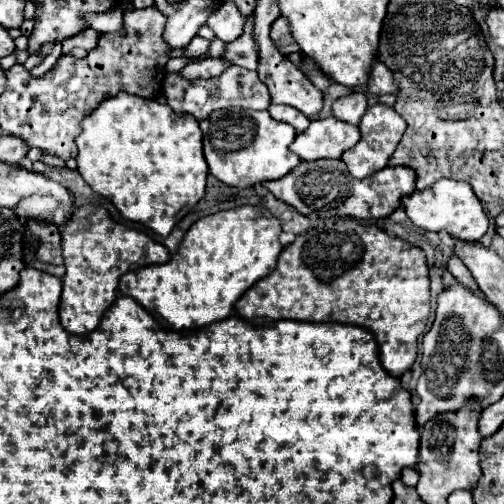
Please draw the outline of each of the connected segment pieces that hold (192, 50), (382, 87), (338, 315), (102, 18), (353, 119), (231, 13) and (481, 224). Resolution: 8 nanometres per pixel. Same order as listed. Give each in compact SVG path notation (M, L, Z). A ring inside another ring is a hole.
M196 35L187 46L184 56L197 59L205 55L210 45L210 41Z
M380 62L372 64L372 76L368 78L368 92L372 94L386 94L386 92L396 92L396 82L392 72L388 72L388 68Z
M340 218L330 230L308 230L280 256L272 274L258 280L238 302L236 310L244 318L270 318L270 320L302 320L302 322L340 322L368 328L378 342L380 360L386 372L402 376L408 372L418 354L418 336L424 332L430 314L430 280L428 260L422 248L406 240L392 238L378 226L364 226L350 218Z
M112 8L104 14L86 14L84 18L98 32L122 32L124 30L122 16L124 12L120 8Z
M352 92L352 94L346 94L342 98L338 98L334 104L332 104L332 114L342 120L342 122L350 122L350 124L360 124L360 118L362 114L366 112L368 108L368 102L366 102L366 96L362 92Z
M220 4L216 12L210 14L206 26L212 28L216 38L224 42L232 42L240 38L240 32L244 32L244 16L238 12L234 4Z
M444 178L444 180L438 180L436 184L432 184L432 188L416 190L412 194L412 198L406 196L402 200L402 204L404 204L408 218L418 228L424 228L424 230L430 230L430 232L446 230L454 238L474 242L474 240L480 240L488 230L488 218L486 218L484 206L476 198L476 194L472 192L472 186L468 186L468 182Z

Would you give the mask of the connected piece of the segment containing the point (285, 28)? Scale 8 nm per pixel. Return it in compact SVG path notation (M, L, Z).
M280 16L274 24L272 24L272 32L270 32L270 38L274 42L274 46L288 46L292 44L292 34L290 34L290 26L288 26L288 20L284 16Z

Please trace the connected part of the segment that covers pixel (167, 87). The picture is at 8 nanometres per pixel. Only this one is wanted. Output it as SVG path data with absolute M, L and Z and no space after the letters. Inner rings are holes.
M238 66L226 68L220 76L210 80L184 80L178 74L168 74L164 80L164 94L170 108L176 114L192 114L196 120L206 120L214 110L220 108L246 108L246 110L266 110L270 106L268 88L260 84L260 78L254 70L244 70Z

